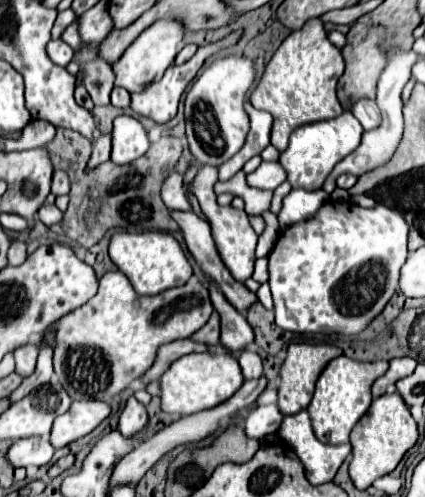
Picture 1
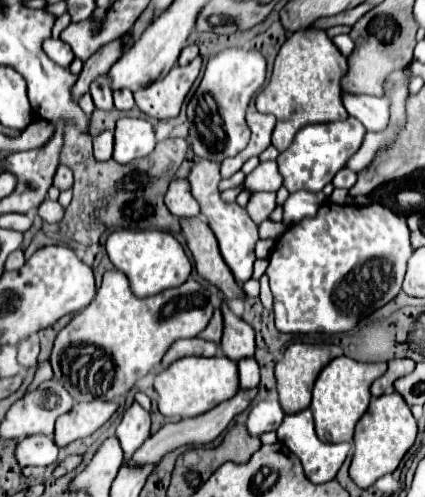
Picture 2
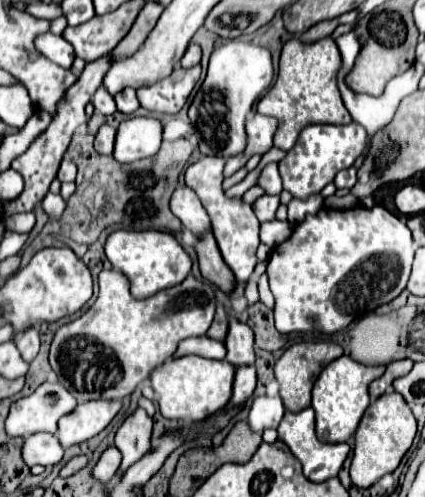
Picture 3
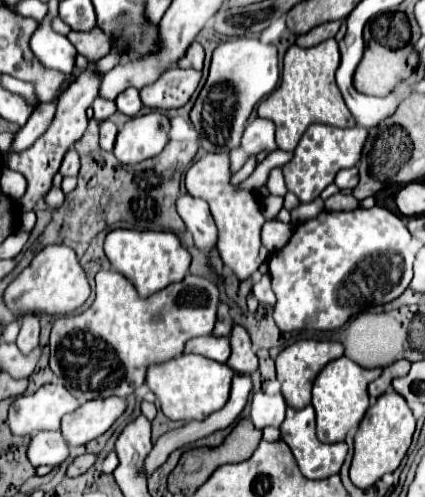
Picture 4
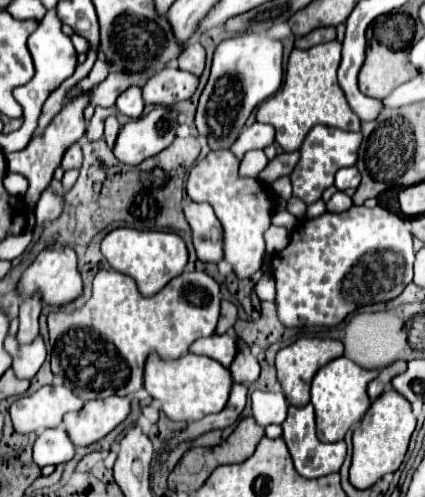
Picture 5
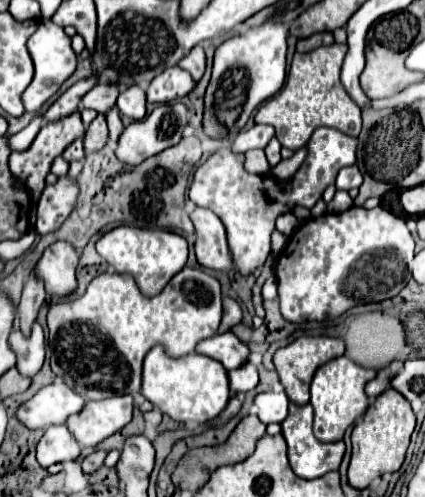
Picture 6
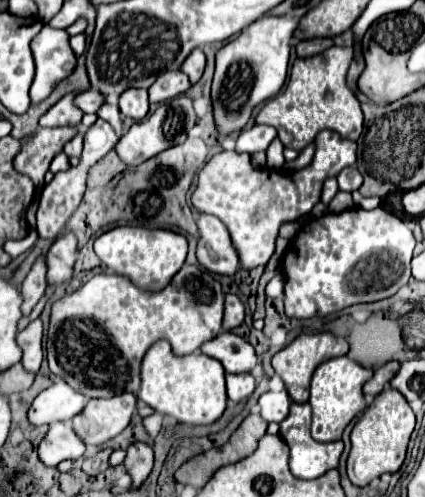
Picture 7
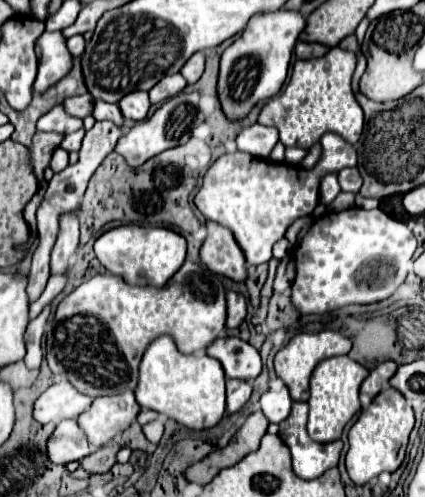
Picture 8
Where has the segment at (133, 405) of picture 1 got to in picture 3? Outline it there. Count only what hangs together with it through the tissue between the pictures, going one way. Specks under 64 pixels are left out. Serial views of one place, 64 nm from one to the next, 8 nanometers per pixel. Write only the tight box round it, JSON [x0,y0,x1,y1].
[114,408,152,472]

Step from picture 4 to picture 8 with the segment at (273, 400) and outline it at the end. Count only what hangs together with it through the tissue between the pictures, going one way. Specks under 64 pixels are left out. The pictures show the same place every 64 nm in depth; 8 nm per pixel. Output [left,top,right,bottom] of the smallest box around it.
[260,388,292,424]

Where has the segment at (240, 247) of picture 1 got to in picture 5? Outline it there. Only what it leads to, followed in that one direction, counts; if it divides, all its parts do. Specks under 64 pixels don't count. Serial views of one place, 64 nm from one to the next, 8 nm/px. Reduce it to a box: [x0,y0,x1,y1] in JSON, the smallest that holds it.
[186,152,274,278]

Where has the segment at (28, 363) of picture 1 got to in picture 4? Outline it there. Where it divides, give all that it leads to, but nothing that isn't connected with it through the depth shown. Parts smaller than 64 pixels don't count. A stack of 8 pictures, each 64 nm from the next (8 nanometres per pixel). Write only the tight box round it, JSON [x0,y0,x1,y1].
[18,316,40,354]

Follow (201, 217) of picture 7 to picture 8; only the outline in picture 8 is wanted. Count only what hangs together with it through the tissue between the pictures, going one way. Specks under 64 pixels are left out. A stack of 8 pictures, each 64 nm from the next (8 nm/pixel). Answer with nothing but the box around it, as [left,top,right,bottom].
[200,220,246,282]

